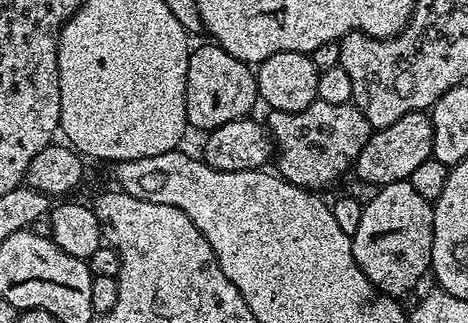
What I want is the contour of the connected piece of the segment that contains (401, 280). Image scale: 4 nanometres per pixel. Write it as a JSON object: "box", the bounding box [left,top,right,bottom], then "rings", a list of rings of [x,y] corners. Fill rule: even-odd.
{"box":[351,181,433,296],"rings":[[[409,181],[396,182],[380,187],[370,202],[363,205],[363,220],[359,220],[359,228],[351,236],[353,251],[359,268],[371,280],[382,294],[402,296],[417,281],[420,280],[431,266],[431,244],[433,243],[433,203],[423,200],[415,188],[411,188]]]}

